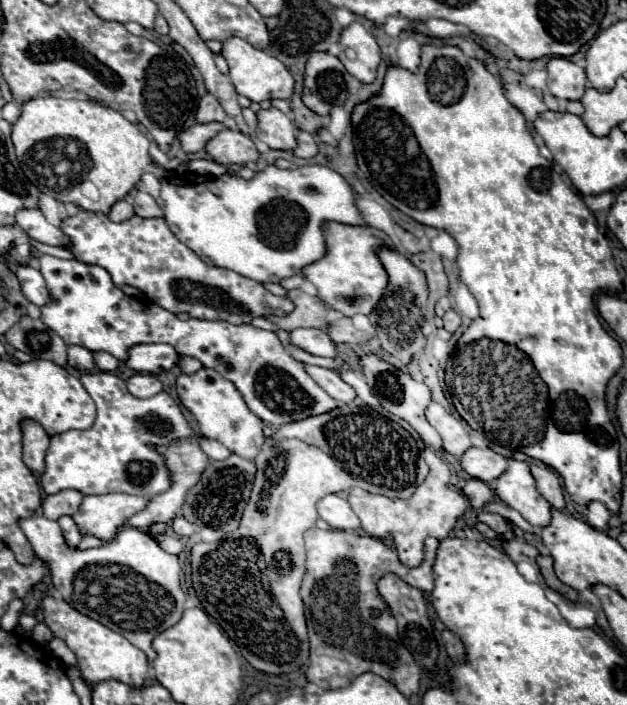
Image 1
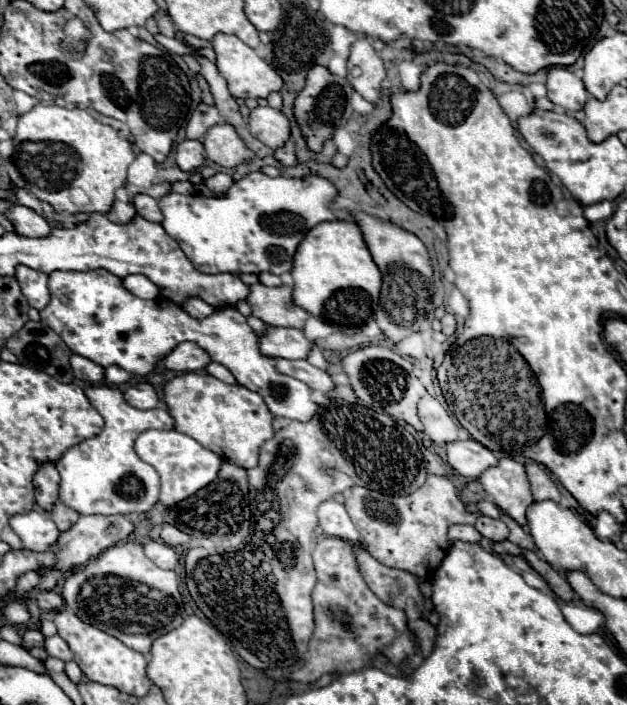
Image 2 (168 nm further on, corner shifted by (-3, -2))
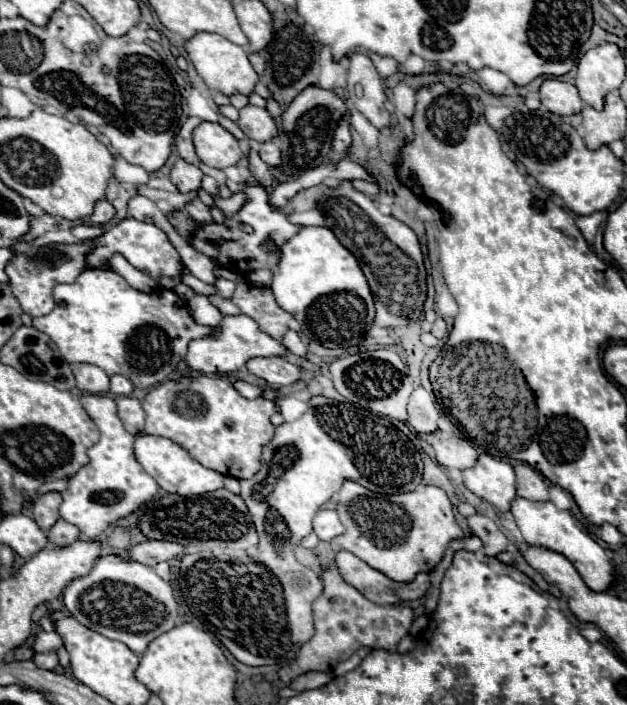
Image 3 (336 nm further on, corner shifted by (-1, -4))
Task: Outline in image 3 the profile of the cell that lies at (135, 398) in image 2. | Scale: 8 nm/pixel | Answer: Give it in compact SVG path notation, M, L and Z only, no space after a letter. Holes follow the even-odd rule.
M117 397L117 415L123 421L125 429L131 435L139 435L143 431L143 423L145 423L145 411L141 407L141 403L133 397Z

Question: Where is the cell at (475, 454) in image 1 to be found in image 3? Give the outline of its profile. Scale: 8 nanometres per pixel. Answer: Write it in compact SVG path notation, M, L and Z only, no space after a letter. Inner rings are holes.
M437 429L435 433L429 435L429 443L435 451L435 459L445 465L445 467L455 467L455 469L467 469L477 463L477 449L471 441L459 435L451 435L447 431Z

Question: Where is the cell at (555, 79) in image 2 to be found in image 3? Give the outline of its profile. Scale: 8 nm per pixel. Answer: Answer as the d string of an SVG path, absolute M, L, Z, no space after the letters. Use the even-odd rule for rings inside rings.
M545 79L541 89L541 103L555 115L573 115L583 109L583 101L573 83L561 79Z

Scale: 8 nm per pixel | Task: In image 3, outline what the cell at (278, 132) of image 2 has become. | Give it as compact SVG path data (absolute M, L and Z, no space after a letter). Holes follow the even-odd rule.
M245 105L243 109L239 109L237 125L241 127L241 131L245 133L247 139L257 141L257 143L269 141L277 135L275 121L267 113L267 109L261 109L255 105Z

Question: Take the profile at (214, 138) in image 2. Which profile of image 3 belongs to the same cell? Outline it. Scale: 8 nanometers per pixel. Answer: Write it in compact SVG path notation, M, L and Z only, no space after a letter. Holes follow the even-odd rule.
M201 123L193 131L193 145L197 157L215 169L235 165L241 157L237 139L219 123Z

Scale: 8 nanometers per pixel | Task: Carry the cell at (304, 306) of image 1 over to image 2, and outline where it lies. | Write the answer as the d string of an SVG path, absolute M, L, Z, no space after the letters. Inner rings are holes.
M263 283L251 285L247 303L253 309L253 315L271 327L301 329L305 321L311 317L305 309L293 303L293 297L289 297L287 285L281 285L281 287L265 287Z

